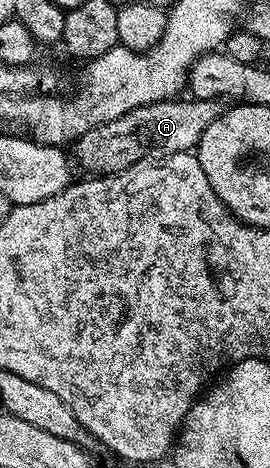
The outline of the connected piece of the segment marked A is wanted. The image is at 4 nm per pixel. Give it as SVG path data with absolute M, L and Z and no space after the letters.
M181 100L135 107L135 111L127 111L127 115L119 115L119 119L111 119L111 123L103 123L87 131L71 145L71 157L76 168L86 169L89 175L108 175L123 171L140 161L162 161L164 157L176 153L196 150L199 139L203 139L203 131L207 131L207 127L219 119L223 105L220 100Z

